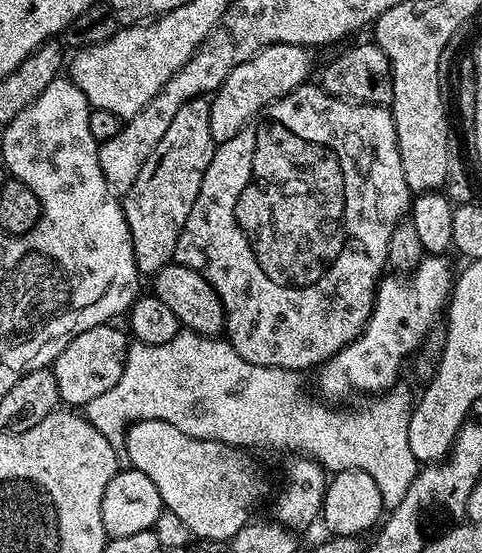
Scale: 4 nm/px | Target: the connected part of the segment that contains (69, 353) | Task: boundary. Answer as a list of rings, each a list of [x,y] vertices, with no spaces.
[[[106,323],[75,335],[75,339],[71,339],[71,343],[67,343],[67,347],[63,347],[63,351],[53,361],[51,368],[55,383],[59,383],[59,395],[66,406],[81,407],[77,405],[100,402],[105,393],[111,391],[115,383],[119,383],[131,341],[124,328],[116,329],[115,326]]]

